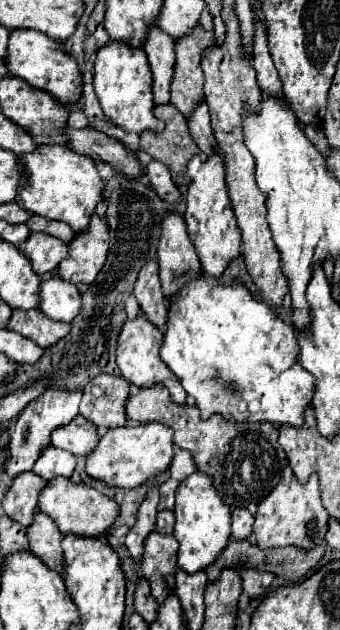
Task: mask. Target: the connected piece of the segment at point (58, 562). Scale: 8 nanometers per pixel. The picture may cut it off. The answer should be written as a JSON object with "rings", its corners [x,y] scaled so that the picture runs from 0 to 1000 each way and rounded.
{"rings":[[[106,816],[100,832],[82,838],[82,857],[88,873],[106,879],[147,905],[165,905],[171,911],[188,911],[188,883],[182,883],[182,848],[171,848],[171,838],[159,835],[153,822],[135,816]]]}

